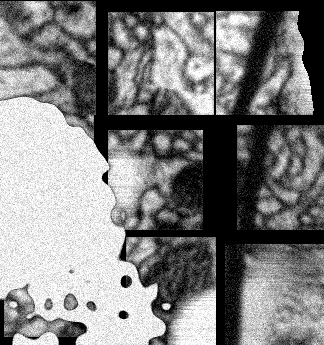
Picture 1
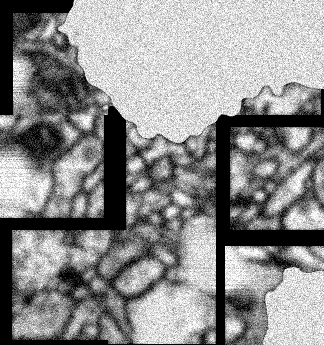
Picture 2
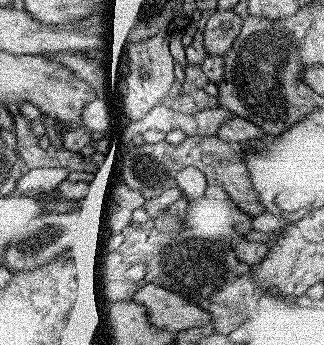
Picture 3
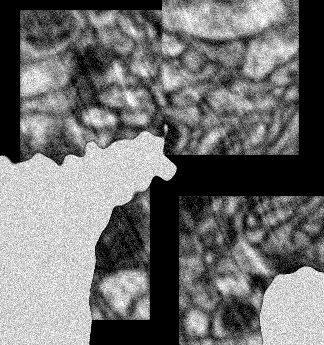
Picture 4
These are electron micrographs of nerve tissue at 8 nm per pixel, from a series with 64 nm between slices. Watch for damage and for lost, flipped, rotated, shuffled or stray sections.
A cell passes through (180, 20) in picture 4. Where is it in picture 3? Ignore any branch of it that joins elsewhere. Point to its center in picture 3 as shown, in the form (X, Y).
(9, 30)

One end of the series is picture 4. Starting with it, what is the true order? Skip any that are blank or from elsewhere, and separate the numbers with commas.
4, 1, 3, 2

